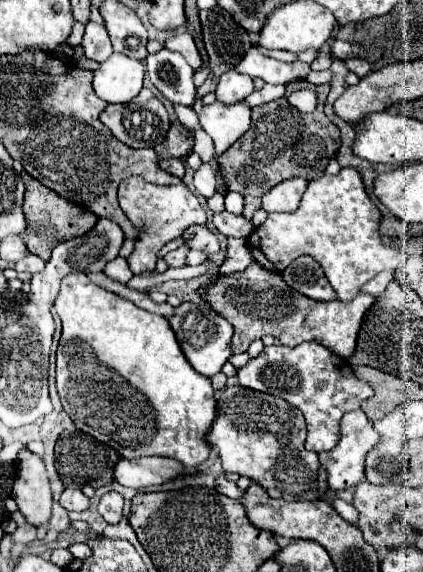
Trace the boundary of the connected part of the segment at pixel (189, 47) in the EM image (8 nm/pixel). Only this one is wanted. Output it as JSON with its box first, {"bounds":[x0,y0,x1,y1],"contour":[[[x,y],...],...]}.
{"bounds":[166,31,202,71],"contour":[[[174,31],[172,37],[166,41],[166,49],[170,51],[178,51],[184,55],[184,59],[188,61],[188,65],[196,71],[202,67],[202,57],[196,49],[196,43],[192,39],[192,35],[188,31]]]}

